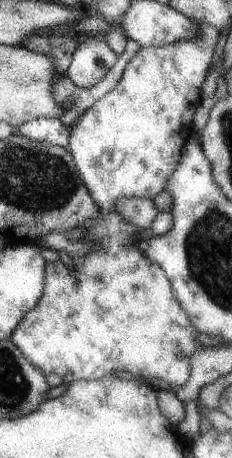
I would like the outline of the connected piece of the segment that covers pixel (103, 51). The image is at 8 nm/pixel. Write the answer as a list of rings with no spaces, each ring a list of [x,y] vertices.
[[[103,36],[89,37],[78,45],[65,72],[77,87],[93,87],[105,78],[118,58]]]

